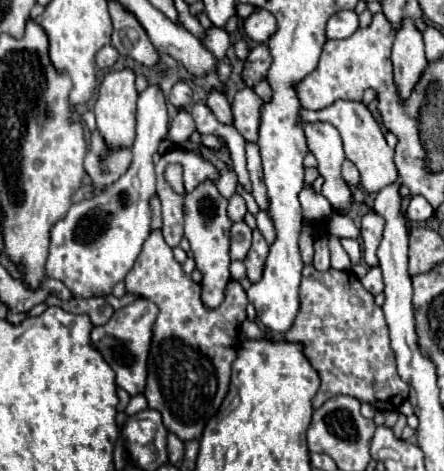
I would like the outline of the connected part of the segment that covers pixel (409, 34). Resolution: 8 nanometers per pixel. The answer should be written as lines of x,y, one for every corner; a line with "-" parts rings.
404,18
400,28
396,30
396,40
392,48
392,64
394,64
394,80
398,84
398,92
402,98
410,96
422,68
426,68
428,60
424,56
422,32
418,26

